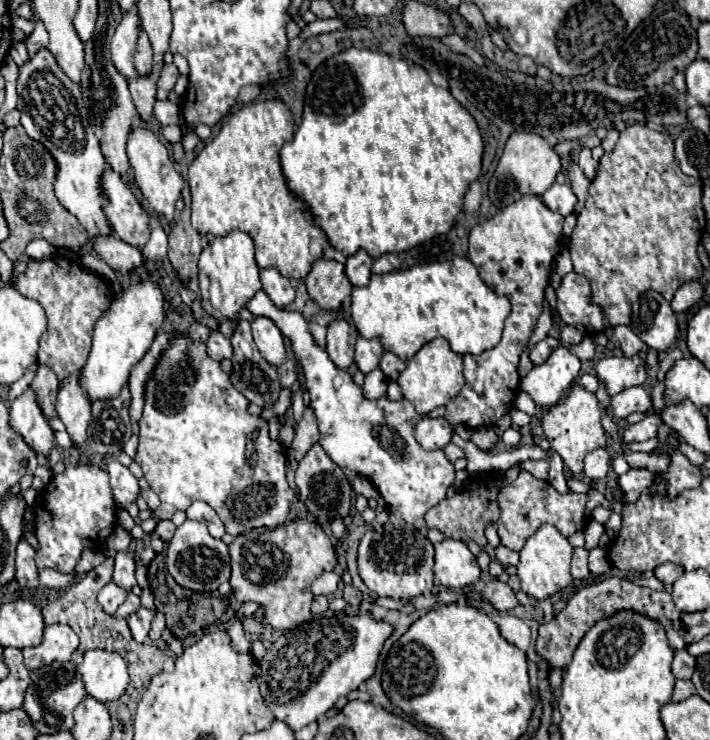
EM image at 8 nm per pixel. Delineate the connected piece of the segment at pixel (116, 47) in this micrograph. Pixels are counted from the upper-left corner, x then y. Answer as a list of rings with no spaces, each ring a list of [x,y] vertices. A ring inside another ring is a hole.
[[[136,11],[124,13],[120,25],[116,27],[116,33],[110,43],[110,57],[118,73],[126,79],[136,77],[136,67],[134,67],[134,51],[136,51],[136,37],[138,37],[138,25],[140,17]]]

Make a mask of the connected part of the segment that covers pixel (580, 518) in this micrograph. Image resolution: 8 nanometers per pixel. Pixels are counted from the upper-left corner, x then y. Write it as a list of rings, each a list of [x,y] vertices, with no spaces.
[[[522,469],[518,479],[514,483],[506,485],[498,493],[498,503],[500,503],[500,511],[502,511],[502,515],[496,523],[498,537],[500,537],[502,545],[512,551],[520,551],[524,547],[524,543],[528,541],[528,537],[532,537],[544,523],[554,525],[564,537],[570,537],[588,525],[588,519],[584,515],[586,499],[588,497],[580,495],[580,493],[560,495],[550,483],[540,481],[532,473]]]

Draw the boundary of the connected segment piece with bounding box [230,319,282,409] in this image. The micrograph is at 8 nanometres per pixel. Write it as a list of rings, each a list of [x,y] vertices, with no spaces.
[[[240,321],[238,327],[234,329],[234,335],[232,335],[232,371],[230,371],[230,383],[250,401],[250,403],[256,403],[258,407],[264,407],[264,409],[270,409],[276,405],[278,401],[278,395],[280,395],[280,381],[278,381],[278,373],[276,373],[276,367],[272,367],[260,353],[258,353],[258,347],[254,345],[254,339],[252,339],[252,331],[250,331],[250,323],[248,321]]]

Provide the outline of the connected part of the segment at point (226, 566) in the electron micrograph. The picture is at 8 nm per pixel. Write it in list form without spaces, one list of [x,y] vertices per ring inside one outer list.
[[[184,521],[176,527],[174,537],[168,541],[168,573],[178,585],[198,593],[216,591],[224,581],[230,579],[230,555],[222,539],[214,539],[206,525],[200,521]]]

